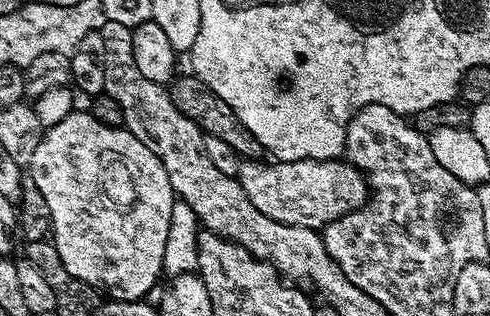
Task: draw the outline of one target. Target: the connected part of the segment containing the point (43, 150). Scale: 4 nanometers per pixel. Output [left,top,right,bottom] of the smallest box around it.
[27,110,175,300]

